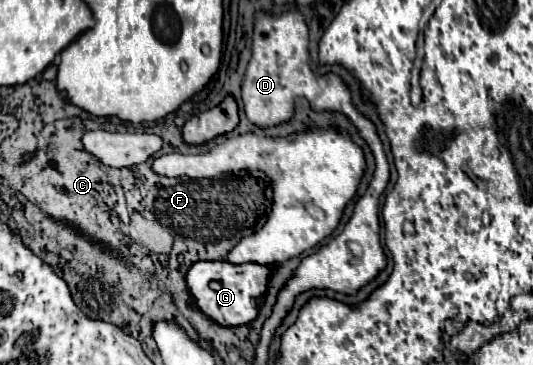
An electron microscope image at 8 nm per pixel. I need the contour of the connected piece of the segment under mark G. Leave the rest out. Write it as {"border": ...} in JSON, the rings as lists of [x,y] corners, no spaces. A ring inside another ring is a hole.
{"border":[[[198,261],[186,273],[186,285],[196,301],[196,307],[222,327],[246,325],[256,319],[258,303],[266,293],[270,269],[258,263],[232,265],[228,261]]]}

